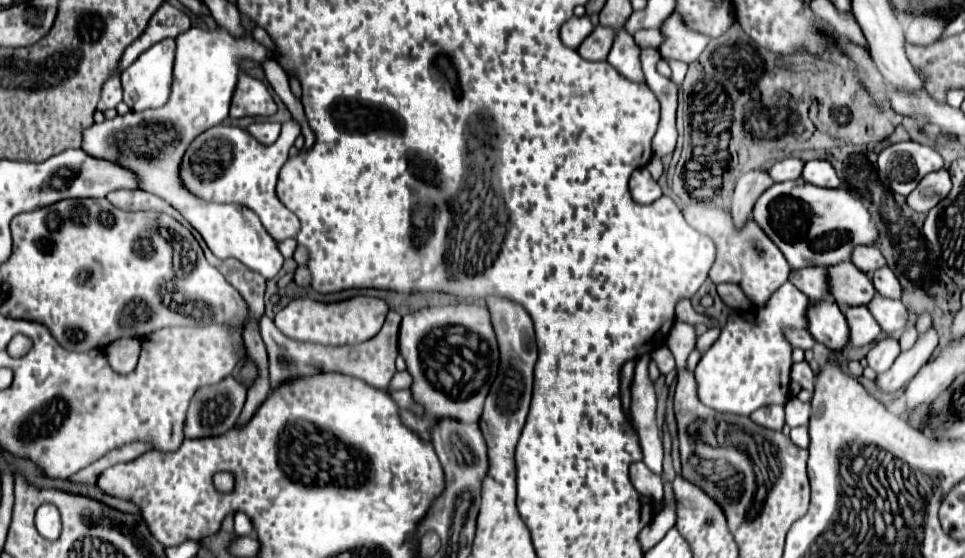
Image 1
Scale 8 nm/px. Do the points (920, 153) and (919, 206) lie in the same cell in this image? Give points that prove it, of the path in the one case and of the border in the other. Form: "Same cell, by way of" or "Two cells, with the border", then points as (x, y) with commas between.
Two cells, with the border (907, 197), (917, 188), (917, 185), (927, 175), (930, 175), (930, 172), (935, 172), (944, 168)

